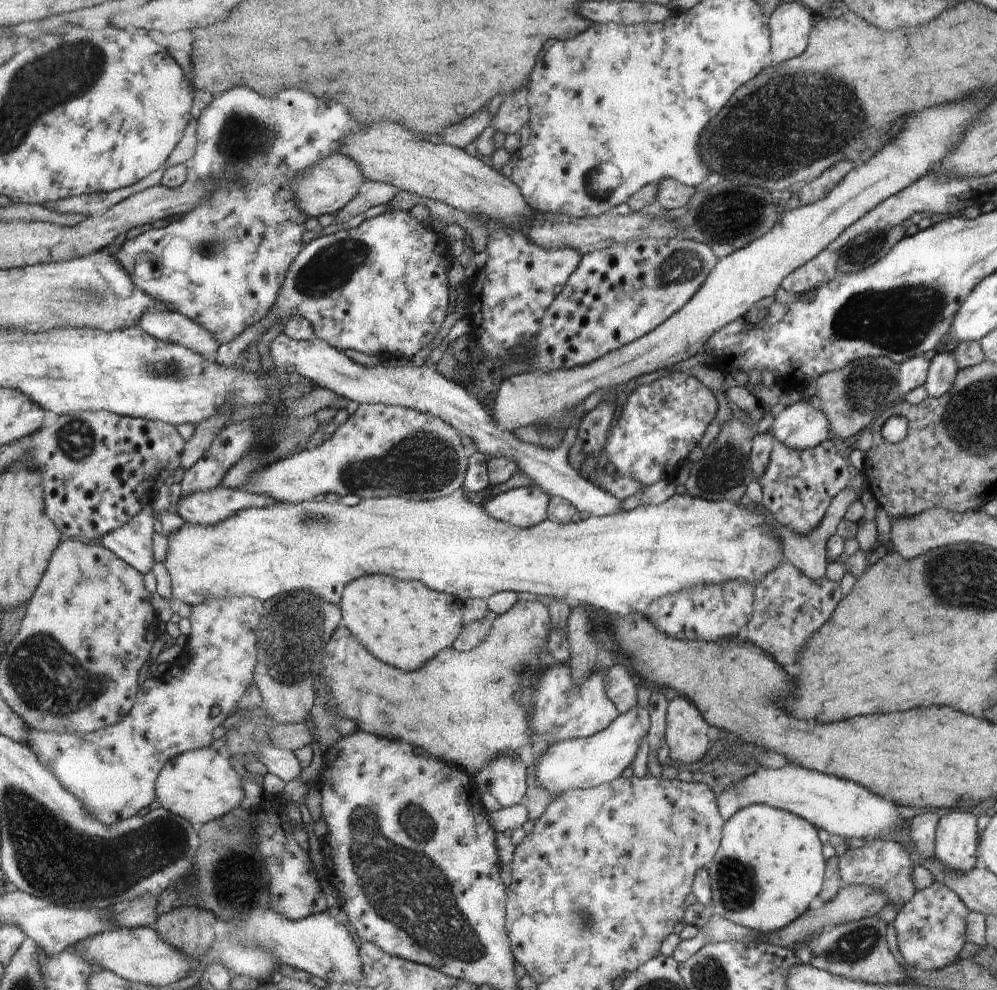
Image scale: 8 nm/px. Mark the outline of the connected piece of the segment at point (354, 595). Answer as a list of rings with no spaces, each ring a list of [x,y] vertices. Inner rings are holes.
[[[364,574],[345,586],[341,596],[342,622],[340,626],[354,628],[354,634],[374,656],[386,660],[386,664],[394,664],[402,670],[416,670],[426,660],[430,660],[436,652],[449,649],[458,638],[464,626],[464,612],[460,612],[460,602],[449,594],[440,594],[426,588],[422,582],[405,581],[387,574]]]

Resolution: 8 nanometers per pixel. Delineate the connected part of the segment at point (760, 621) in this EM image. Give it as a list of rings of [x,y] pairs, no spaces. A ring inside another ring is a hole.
[[[784,560],[755,586],[753,613],[738,637],[766,650],[782,666],[794,664],[808,637],[836,610],[843,597],[838,585],[838,582],[832,582],[825,576],[816,582],[790,561]]]

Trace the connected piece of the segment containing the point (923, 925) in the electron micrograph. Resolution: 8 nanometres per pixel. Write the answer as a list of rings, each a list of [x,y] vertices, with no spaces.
[[[932,882],[907,900],[892,922],[897,936],[901,960],[921,971],[941,970],[958,960],[958,954],[967,943],[967,916],[969,908],[947,886]]]

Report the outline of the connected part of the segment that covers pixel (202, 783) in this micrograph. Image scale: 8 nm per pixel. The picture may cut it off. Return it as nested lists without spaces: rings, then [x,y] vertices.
[[[202,747],[173,758],[164,767],[157,782],[157,800],[162,807],[201,826],[221,819],[243,802],[241,781],[229,757],[222,756],[216,748]]]

